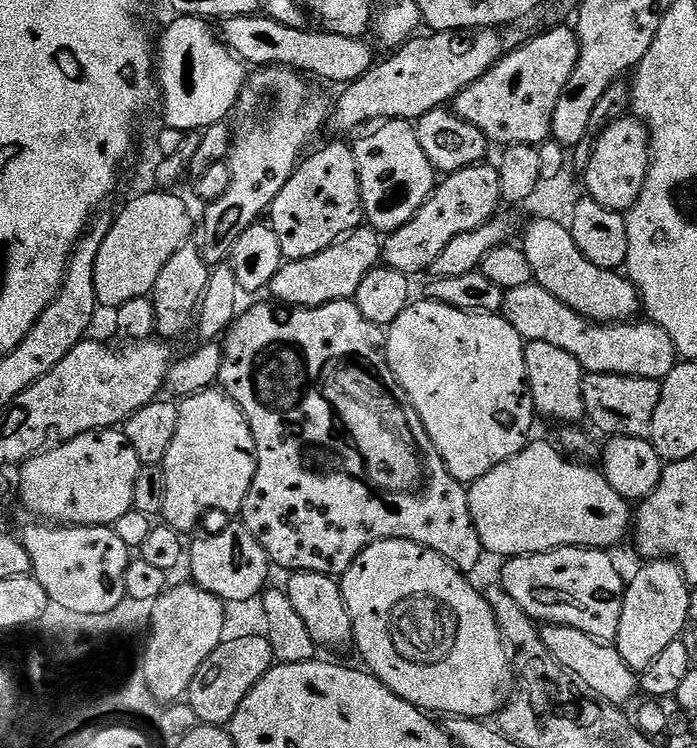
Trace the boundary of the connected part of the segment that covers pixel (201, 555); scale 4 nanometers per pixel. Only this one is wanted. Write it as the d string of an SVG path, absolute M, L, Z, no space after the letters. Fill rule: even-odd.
M243 522L228 524L213 536L204 536L194 541L186 553L190 558L191 583L214 594L219 600L246 602L247 599L259 597L269 583L270 561L266 550L258 546L254 534L246 530Z

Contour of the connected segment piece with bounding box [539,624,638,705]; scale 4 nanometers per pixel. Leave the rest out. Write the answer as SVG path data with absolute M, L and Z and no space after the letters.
M549 624L539 629L542 642L548 656L559 664L565 672L573 672L594 694L600 696L607 704L624 704L638 692L638 676L626 662L622 662L622 654L611 643L594 640L582 634L582 630L574 630L565 624Z

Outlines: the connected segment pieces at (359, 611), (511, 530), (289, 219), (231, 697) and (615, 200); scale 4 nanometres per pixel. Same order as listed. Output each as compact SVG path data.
M379 540L374 542L369 548L362 550L362 554L358 554L358 558L354 558L352 565L345 570L340 580L340 589L346 602L346 610L350 610L354 648L360 651L360 656L364 659L363 667L379 678L391 692L398 694L398 698L410 702L415 708L424 709L429 714L444 712L445 717L465 716L471 720L492 718L492 715L503 704L505 706L509 703L514 691L514 668L513 665L512 668L508 665L509 649L506 647L506 640L502 635L501 624L488 604L485 593L472 586L465 573L459 572L453 564L446 563L434 550L409 540Z
M533 439L518 454L514 454L514 458L506 458L506 462L502 462L498 466L494 466L494 470L490 470L490 474L482 474L482 478L478 478L468 488L468 505L470 506L470 514L474 518L474 526L478 530L478 538L482 542L485 552L490 554L498 554L503 558L511 558L513 556L533 556L539 552L553 552L556 548L599 548L601 550L612 550L615 544L620 544L624 540L624 535L629 535L630 529L634 524L634 508L629 501L622 498L622 494L618 494L618 490L614 490L614 486L610 486L610 482L606 482L603 471L587 468L584 464L575 464L575 459L569 458L555 443L547 444L544 440Z
M347 143L345 145L328 144L321 152L314 152L299 161L296 171L292 173L286 186L282 186L278 198L274 198L270 209L270 217L272 216L270 226L274 230L274 234L278 234L278 246L282 246L285 261L310 258L314 254L326 250L341 236L347 236L362 224L360 179L351 147Z
M267 635L221 642L214 654L210 654L210 658L198 666L198 674L194 674L194 682L190 682L188 687L186 703L194 710L199 723L227 726L242 698L254 690L257 682L271 670L273 663Z
M628 114L613 120L600 136L595 137L590 162L582 170L584 184L588 187L587 195L598 202L598 206L606 206L621 214L627 213L634 202L638 202L642 186L646 186L651 161L650 133L644 123Z

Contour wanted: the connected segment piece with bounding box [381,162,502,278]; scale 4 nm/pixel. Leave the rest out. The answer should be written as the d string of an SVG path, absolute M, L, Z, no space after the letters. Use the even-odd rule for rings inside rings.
M485 162L449 173L412 216L411 221L385 237L381 254L383 265L409 278L415 277L414 274L427 273L447 243L493 219L502 201L500 171L495 165L490 165Z

